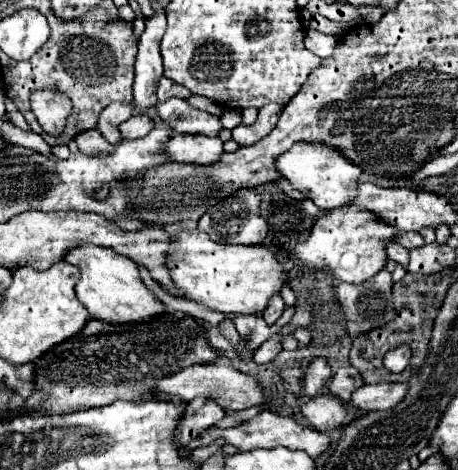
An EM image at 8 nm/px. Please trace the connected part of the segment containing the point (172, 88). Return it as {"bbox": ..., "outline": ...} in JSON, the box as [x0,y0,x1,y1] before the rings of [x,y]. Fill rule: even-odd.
{"bbox":[156,78,190,100],"outline":[[[160,78],[160,84],[158,84],[158,92],[156,92],[158,100],[166,100],[170,96],[180,96],[180,98],[188,98],[190,96],[190,90],[186,90],[184,86],[172,82],[170,78]]]}

